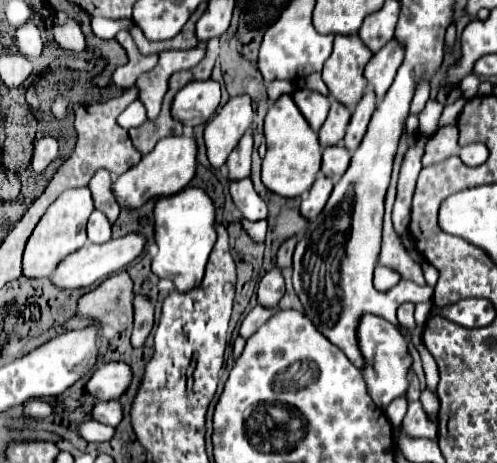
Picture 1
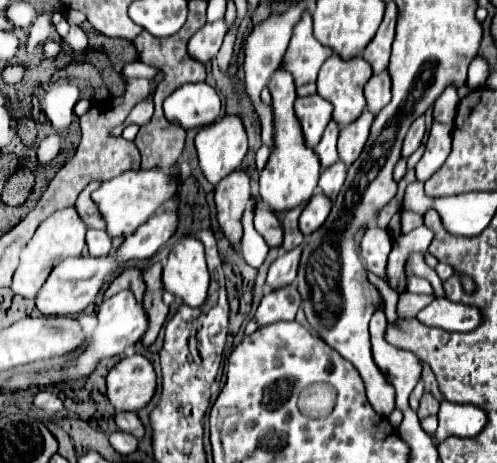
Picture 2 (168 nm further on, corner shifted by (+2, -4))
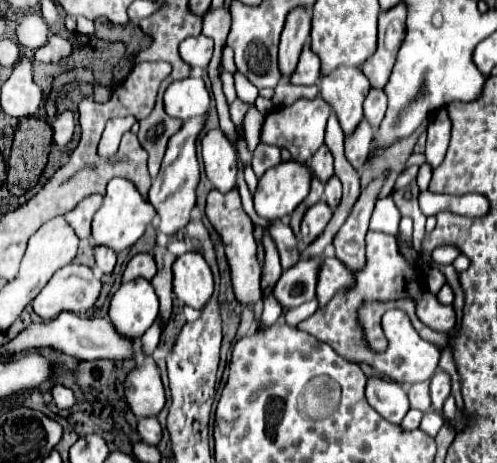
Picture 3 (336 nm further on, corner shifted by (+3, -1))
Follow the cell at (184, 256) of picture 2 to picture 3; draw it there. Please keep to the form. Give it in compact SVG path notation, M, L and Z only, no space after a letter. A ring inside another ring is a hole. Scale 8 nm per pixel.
M189 251L173 263L173 293L185 305L201 309L213 295L213 273L201 253Z

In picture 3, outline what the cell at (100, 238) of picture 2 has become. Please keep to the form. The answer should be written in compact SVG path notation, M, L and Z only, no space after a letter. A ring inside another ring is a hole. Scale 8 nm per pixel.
M97 245L97 247L93 247L93 253L95 253L95 265L101 269L101 273L111 273L115 267L115 261L117 261L115 251L109 247Z

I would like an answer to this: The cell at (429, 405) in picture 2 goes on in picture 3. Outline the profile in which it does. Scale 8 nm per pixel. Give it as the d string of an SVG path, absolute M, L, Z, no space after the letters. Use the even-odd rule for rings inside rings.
M437 371L433 377L431 377L431 387L429 387L429 393L431 393L431 403L433 403L433 409L439 411L445 403L445 399L449 397L449 375L443 373L443 371Z

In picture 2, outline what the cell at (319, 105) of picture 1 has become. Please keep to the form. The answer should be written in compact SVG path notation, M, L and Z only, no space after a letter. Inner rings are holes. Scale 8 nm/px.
M318 94L306 96L306 98L296 98L294 102L294 112L302 128L304 144L308 148L314 148L320 142L320 136L324 134L324 128L332 120L332 104Z

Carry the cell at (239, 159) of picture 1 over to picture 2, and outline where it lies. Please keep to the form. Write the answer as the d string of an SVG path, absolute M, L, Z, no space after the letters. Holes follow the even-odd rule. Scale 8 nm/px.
M244 170L232 172L226 176L214 190L216 202L216 220L232 244L234 250L240 250L242 244L242 214L250 204L250 178Z

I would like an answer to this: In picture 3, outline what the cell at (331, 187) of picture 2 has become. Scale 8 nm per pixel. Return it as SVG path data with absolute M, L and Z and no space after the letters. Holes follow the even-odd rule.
M333 175L327 183L325 183L325 201L329 207L337 207L341 199L341 185L339 185L339 179Z

